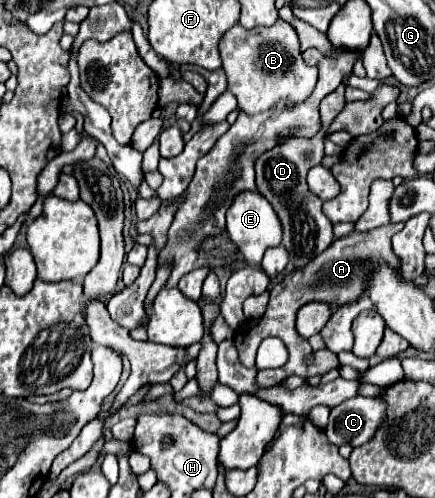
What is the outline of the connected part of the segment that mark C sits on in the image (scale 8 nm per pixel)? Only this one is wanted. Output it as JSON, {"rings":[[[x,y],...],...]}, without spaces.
{"rings":[[[355,396],[331,408],[329,424],[325,428],[329,442],[335,446],[361,446],[369,442],[387,416],[387,402],[381,398]]]}

